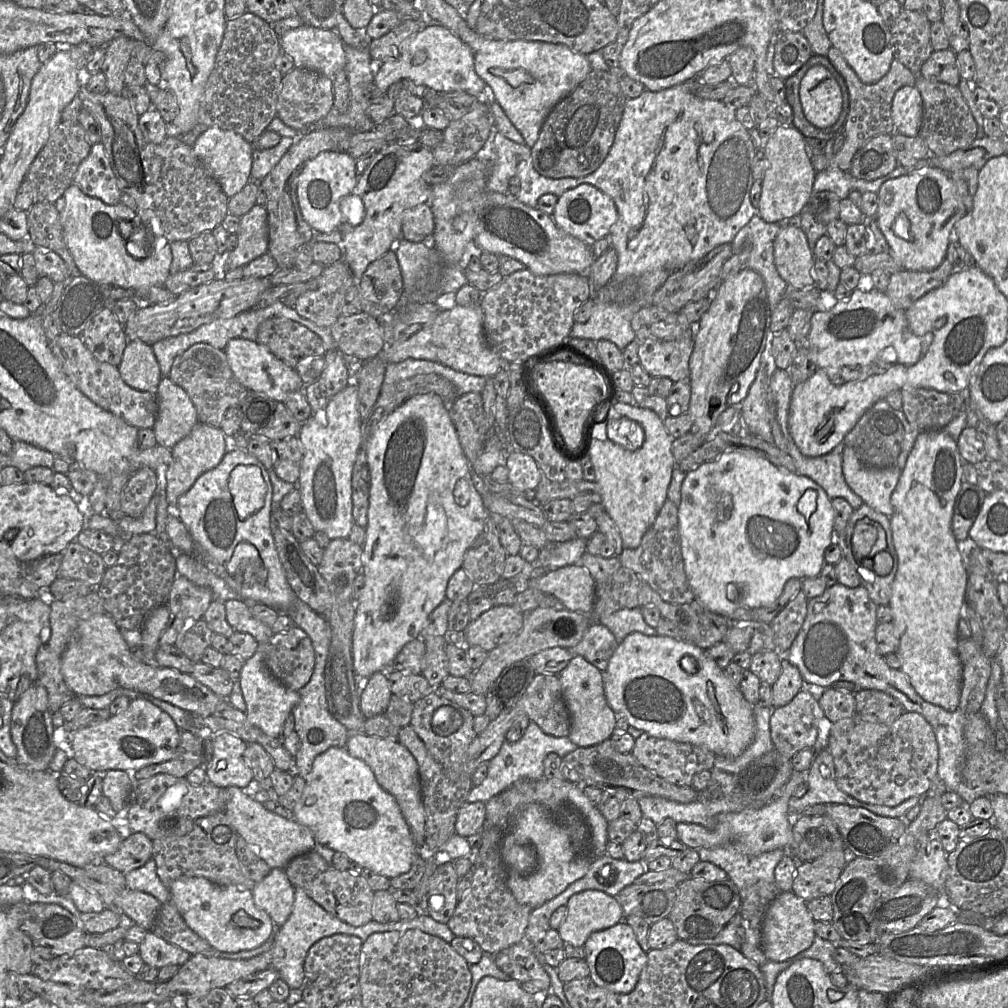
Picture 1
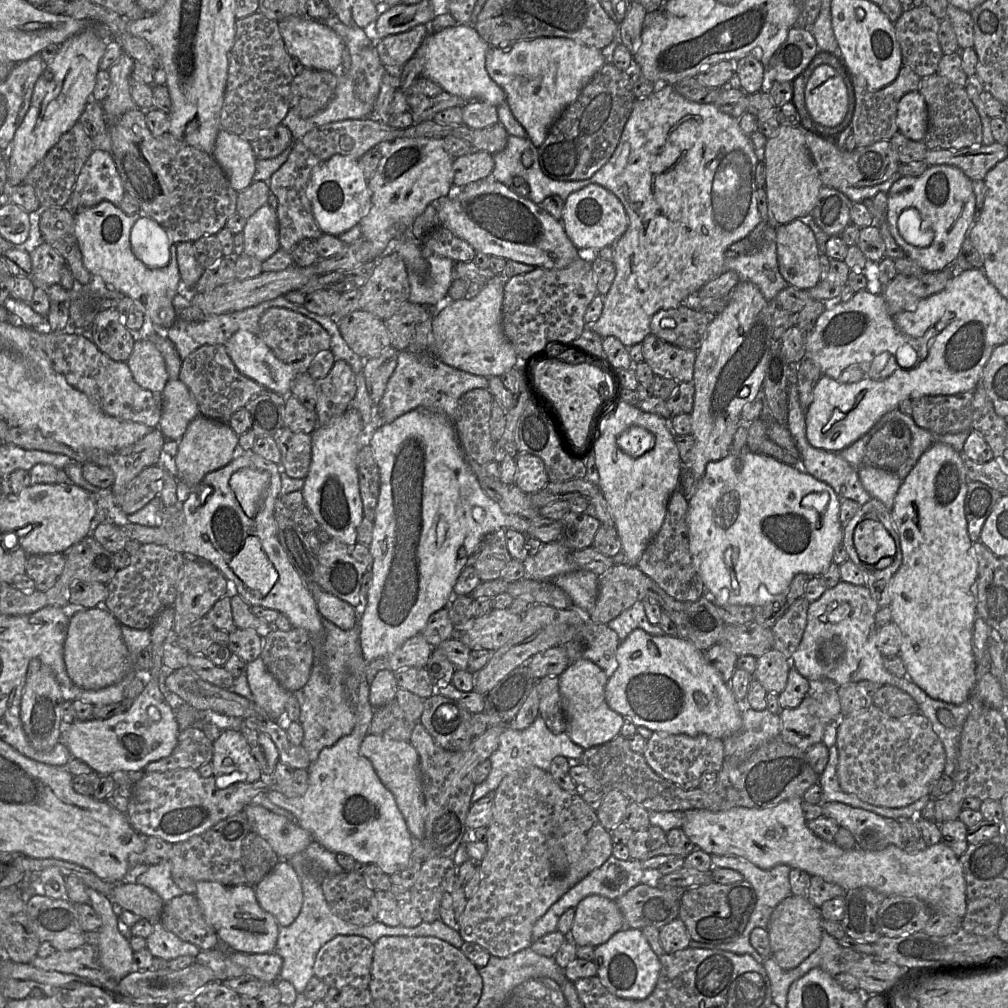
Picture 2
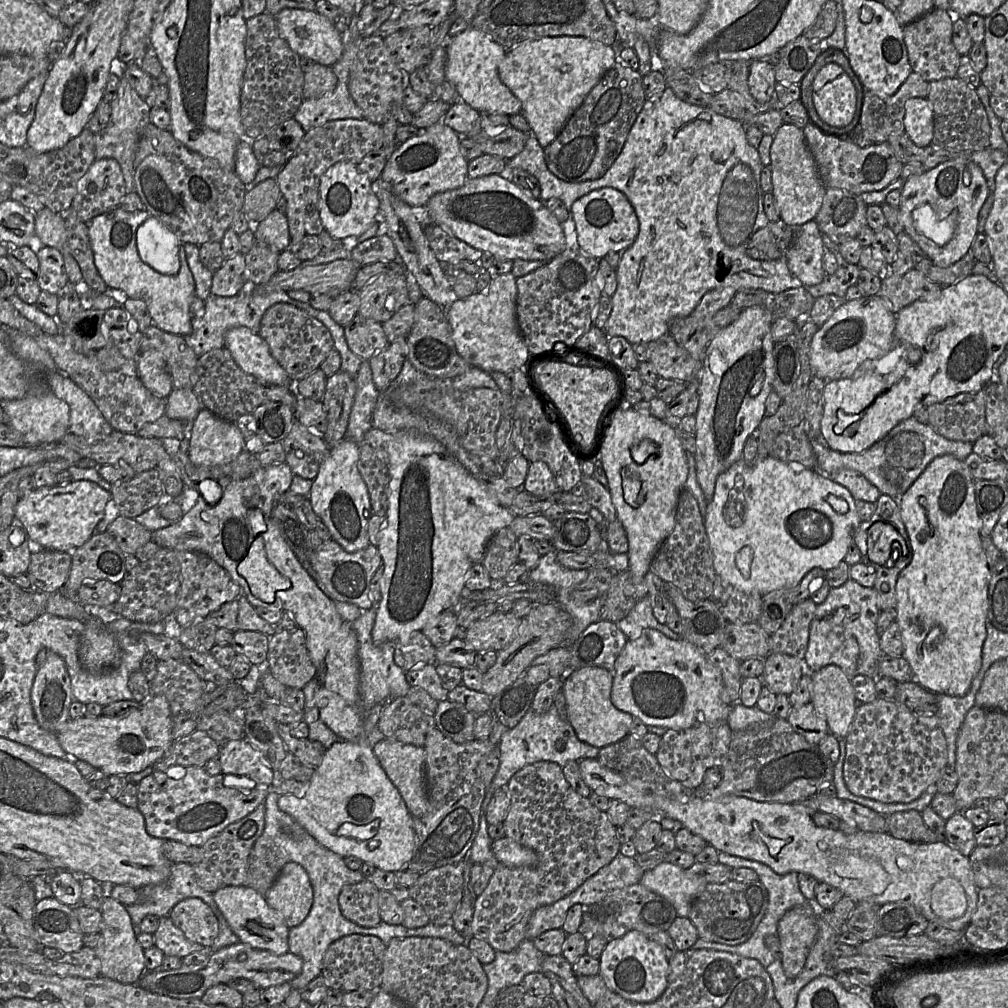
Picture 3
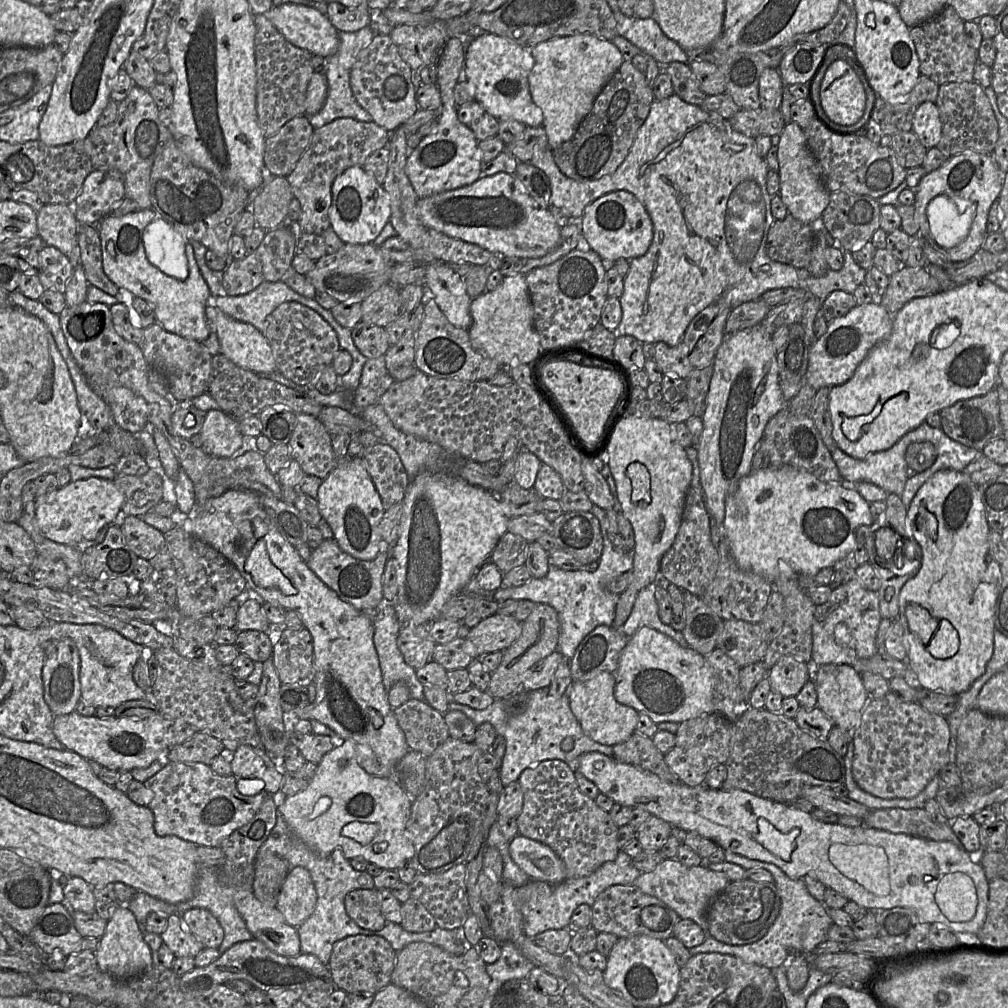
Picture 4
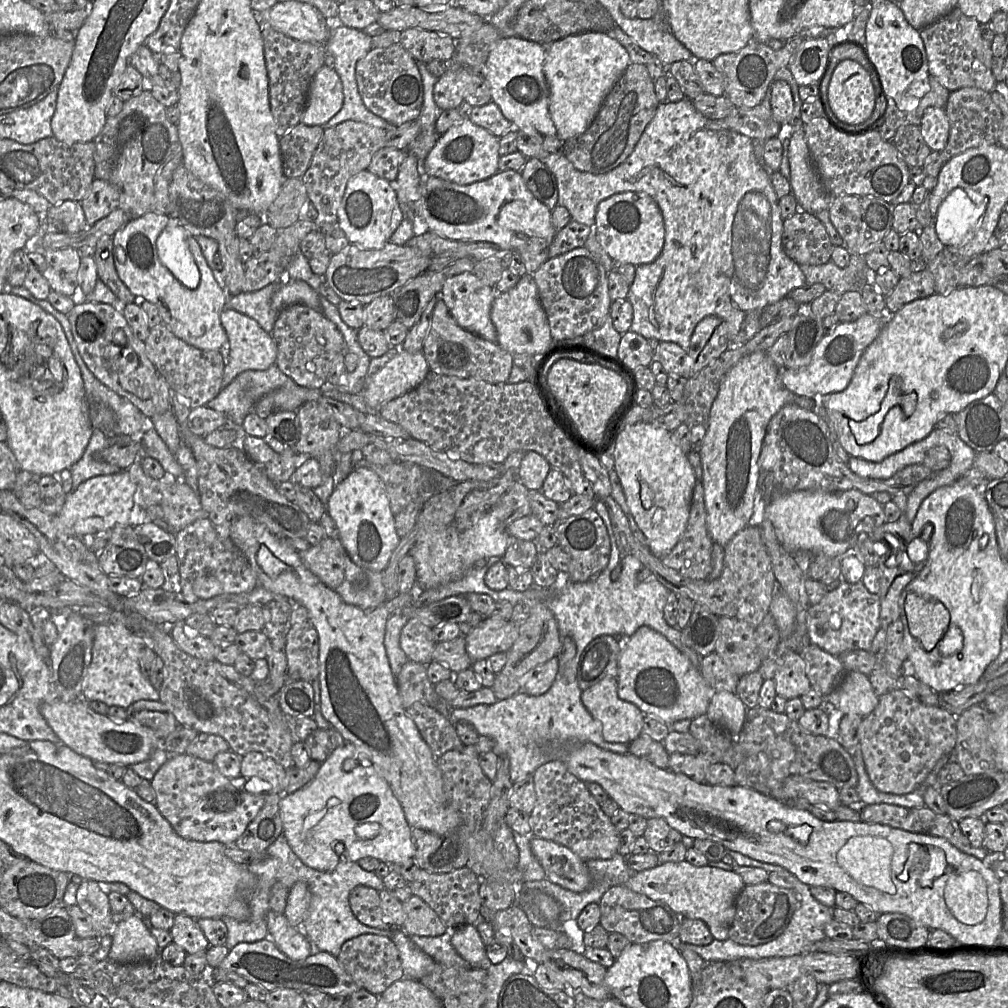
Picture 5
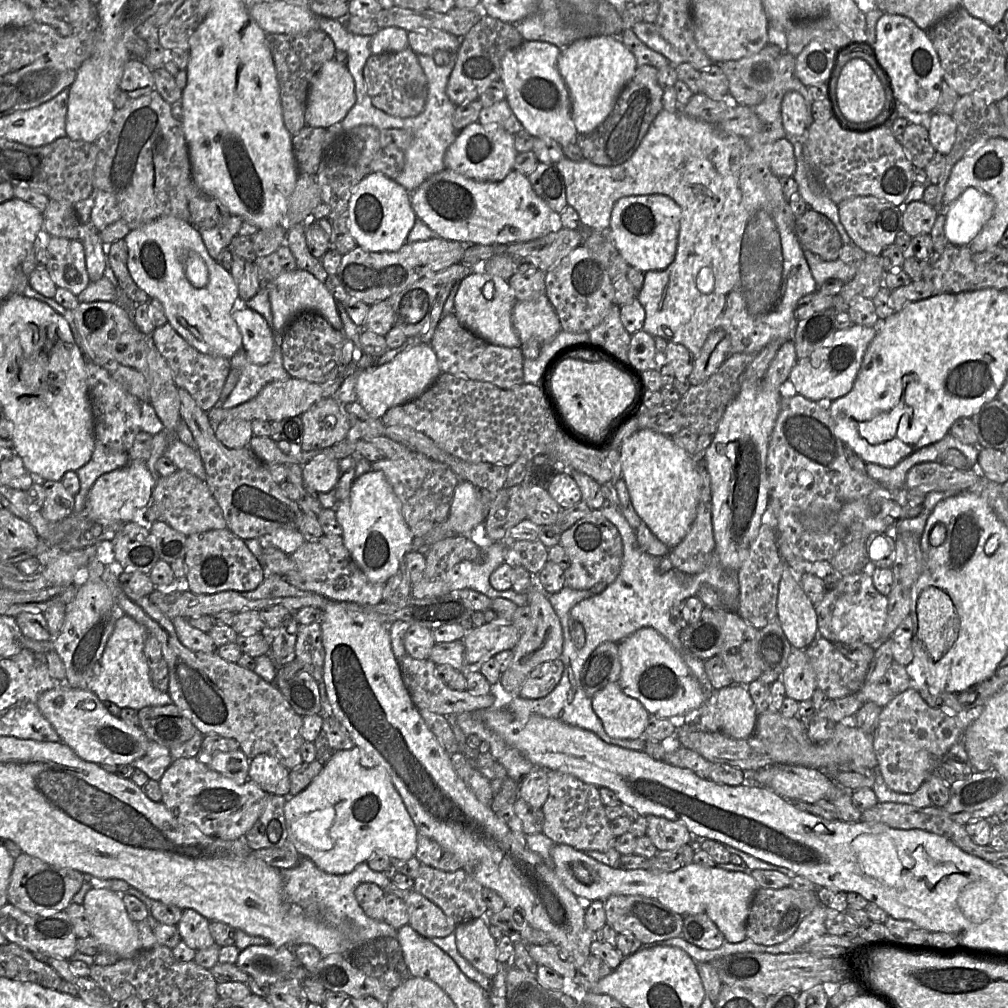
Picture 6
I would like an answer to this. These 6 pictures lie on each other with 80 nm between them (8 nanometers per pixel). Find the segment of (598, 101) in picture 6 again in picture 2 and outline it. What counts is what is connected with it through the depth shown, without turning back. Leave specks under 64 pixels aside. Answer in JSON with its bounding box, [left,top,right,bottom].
[486,37,605,148]

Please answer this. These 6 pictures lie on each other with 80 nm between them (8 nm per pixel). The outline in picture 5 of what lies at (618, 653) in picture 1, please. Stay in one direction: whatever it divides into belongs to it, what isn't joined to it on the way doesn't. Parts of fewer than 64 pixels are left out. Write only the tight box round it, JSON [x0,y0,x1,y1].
[616,626,714,725]

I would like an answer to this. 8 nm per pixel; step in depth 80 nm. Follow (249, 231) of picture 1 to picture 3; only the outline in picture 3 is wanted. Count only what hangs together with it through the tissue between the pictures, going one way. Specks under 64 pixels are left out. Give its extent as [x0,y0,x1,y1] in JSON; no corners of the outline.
[252,209,292,252]

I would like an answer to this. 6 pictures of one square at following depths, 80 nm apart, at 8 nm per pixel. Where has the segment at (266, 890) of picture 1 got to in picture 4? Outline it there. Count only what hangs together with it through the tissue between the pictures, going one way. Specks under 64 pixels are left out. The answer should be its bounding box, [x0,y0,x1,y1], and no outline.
[276,867,317,928]

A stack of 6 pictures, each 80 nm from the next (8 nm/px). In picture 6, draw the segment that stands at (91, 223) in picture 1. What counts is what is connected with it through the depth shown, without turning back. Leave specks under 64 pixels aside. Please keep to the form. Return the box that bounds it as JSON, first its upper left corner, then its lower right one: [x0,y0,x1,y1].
[124,215,243,359]

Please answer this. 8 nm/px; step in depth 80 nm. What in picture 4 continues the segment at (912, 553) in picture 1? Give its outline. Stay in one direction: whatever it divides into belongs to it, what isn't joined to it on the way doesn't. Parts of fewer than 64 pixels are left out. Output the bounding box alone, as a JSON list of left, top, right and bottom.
[899,471,999,695]

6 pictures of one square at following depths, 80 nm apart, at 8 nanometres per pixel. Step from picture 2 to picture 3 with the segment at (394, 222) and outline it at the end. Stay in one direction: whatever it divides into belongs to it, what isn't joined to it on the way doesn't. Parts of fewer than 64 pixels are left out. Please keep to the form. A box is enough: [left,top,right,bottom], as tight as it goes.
[381,120,469,207]

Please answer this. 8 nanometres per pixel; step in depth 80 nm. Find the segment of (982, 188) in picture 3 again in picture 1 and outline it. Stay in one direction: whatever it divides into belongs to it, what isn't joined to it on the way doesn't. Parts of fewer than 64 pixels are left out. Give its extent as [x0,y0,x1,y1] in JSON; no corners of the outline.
[867,168,968,271]

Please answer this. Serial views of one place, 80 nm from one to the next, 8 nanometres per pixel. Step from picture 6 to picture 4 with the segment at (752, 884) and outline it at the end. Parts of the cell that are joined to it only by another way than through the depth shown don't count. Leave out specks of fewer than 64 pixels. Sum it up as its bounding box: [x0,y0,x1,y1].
[509,835,730,931]

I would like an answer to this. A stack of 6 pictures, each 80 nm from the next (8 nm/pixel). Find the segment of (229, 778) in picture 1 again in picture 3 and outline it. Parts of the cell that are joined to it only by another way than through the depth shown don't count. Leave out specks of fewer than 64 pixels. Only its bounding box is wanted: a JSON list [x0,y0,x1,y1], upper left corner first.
[217,739,274,786]

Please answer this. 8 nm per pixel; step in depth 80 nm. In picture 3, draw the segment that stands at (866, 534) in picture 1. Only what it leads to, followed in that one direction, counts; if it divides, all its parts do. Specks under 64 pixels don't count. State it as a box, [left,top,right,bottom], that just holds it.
[867,522,902,565]

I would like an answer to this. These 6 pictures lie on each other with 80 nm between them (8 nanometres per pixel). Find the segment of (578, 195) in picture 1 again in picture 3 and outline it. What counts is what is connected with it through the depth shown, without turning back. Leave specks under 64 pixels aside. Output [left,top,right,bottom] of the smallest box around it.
[569,188,639,260]

